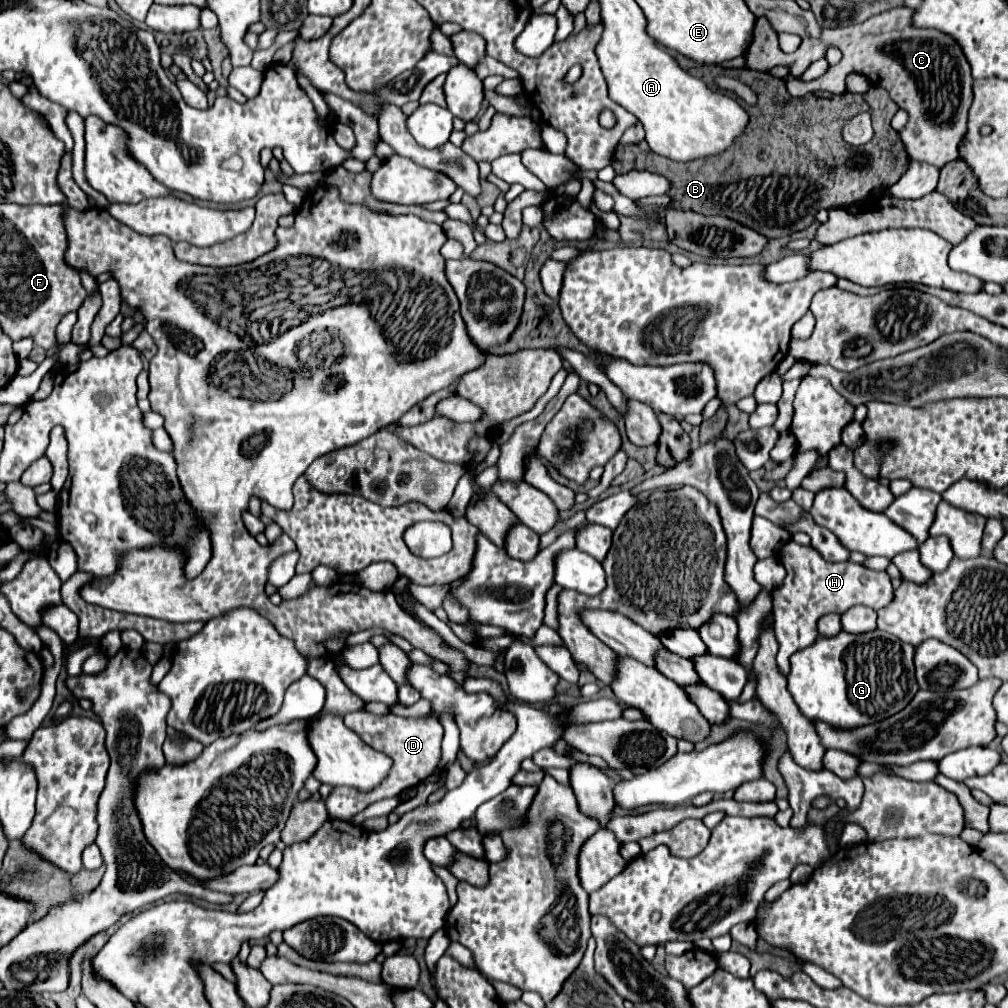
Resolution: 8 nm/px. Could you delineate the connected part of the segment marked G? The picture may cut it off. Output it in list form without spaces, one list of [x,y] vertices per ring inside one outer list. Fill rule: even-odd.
[[[878,628],[866,634],[848,634],[842,630],[830,638],[818,636],[812,646],[798,650],[790,658],[792,668],[790,674],[786,676],[788,692],[792,694],[800,712],[810,720],[822,718],[832,726],[864,726],[866,722],[878,722],[908,706],[910,698],[914,698],[914,694],[918,692],[912,656],[914,656],[914,646],[900,642],[892,634]]]

